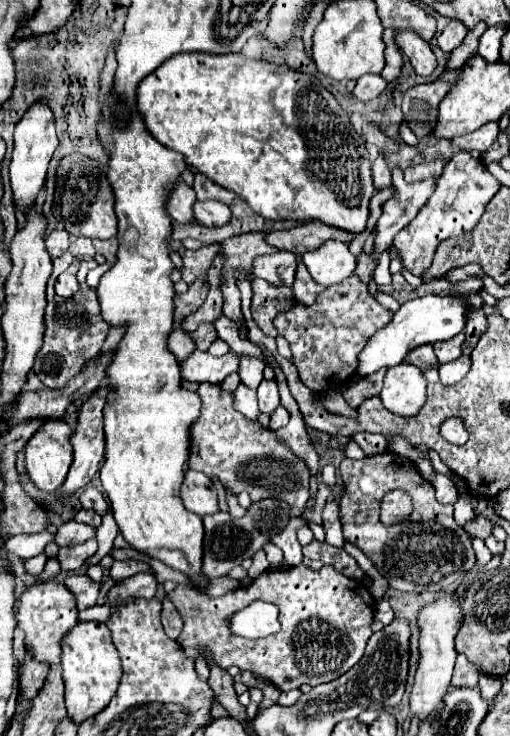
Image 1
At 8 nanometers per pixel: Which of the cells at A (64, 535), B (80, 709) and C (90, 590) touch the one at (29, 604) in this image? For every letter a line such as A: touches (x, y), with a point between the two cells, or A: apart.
A: apart
B: touches (62, 640)
C: touches (73, 594)

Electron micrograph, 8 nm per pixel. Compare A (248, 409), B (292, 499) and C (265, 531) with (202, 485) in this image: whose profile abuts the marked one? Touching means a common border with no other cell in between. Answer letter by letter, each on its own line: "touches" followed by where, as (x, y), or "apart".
A: apart
B: touches (200, 471)
C: touches (210, 514)

